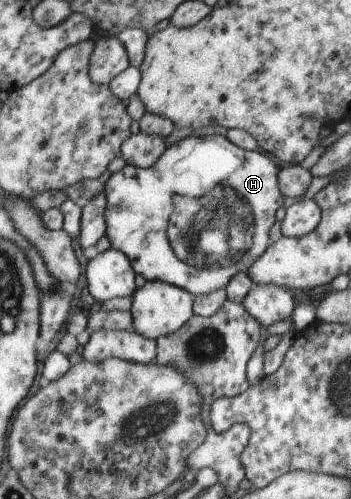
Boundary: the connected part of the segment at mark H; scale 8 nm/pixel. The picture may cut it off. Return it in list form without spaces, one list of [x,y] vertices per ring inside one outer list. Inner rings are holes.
[[[225,133],[203,137],[188,136],[168,147],[152,167],[137,168],[126,164],[122,170],[109,175],[103,190],[107,201],[104,212],[105,235],[110,241],[111,247],[127,255],[134,272],[145,277],[147,281],[166,282],[189,291],[193,296],[212,293],[218,289],[225,288],[230,279],[237,273],[247,273],[256,259],[262,257],[266,249],[270,247],[271,240],[268,238],[268,233],[270,232],[270,227],[276,222],[276,211],[283,207],[286,198],[280,191],[278,174],[278,167],[268,155],[264,155],[264,153],[260,153],[257,150],[248,151],[234,145]]]

